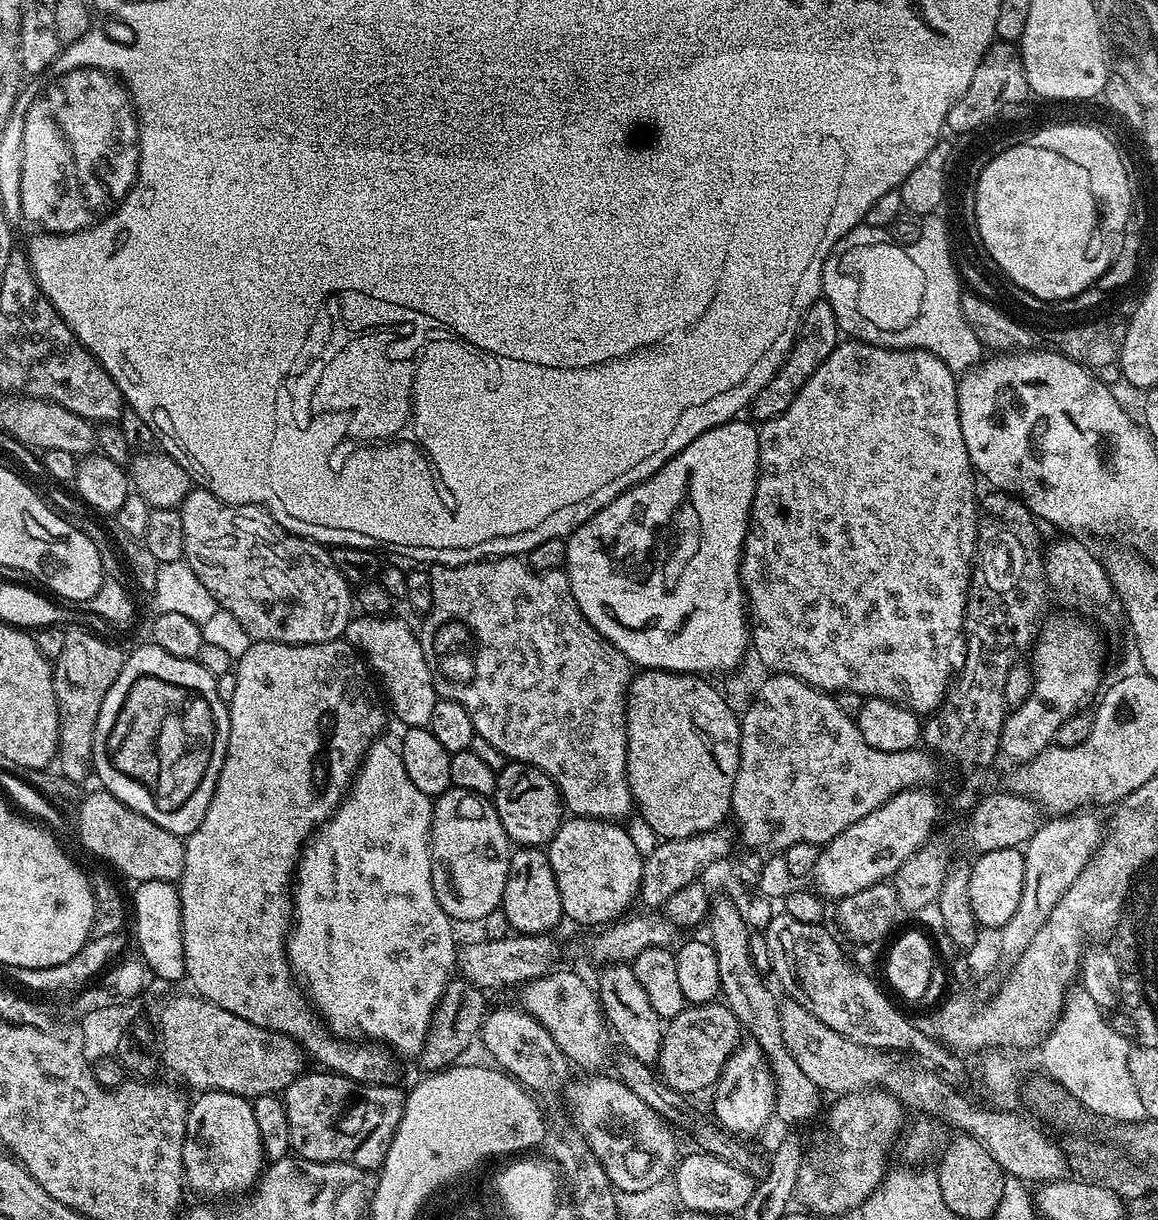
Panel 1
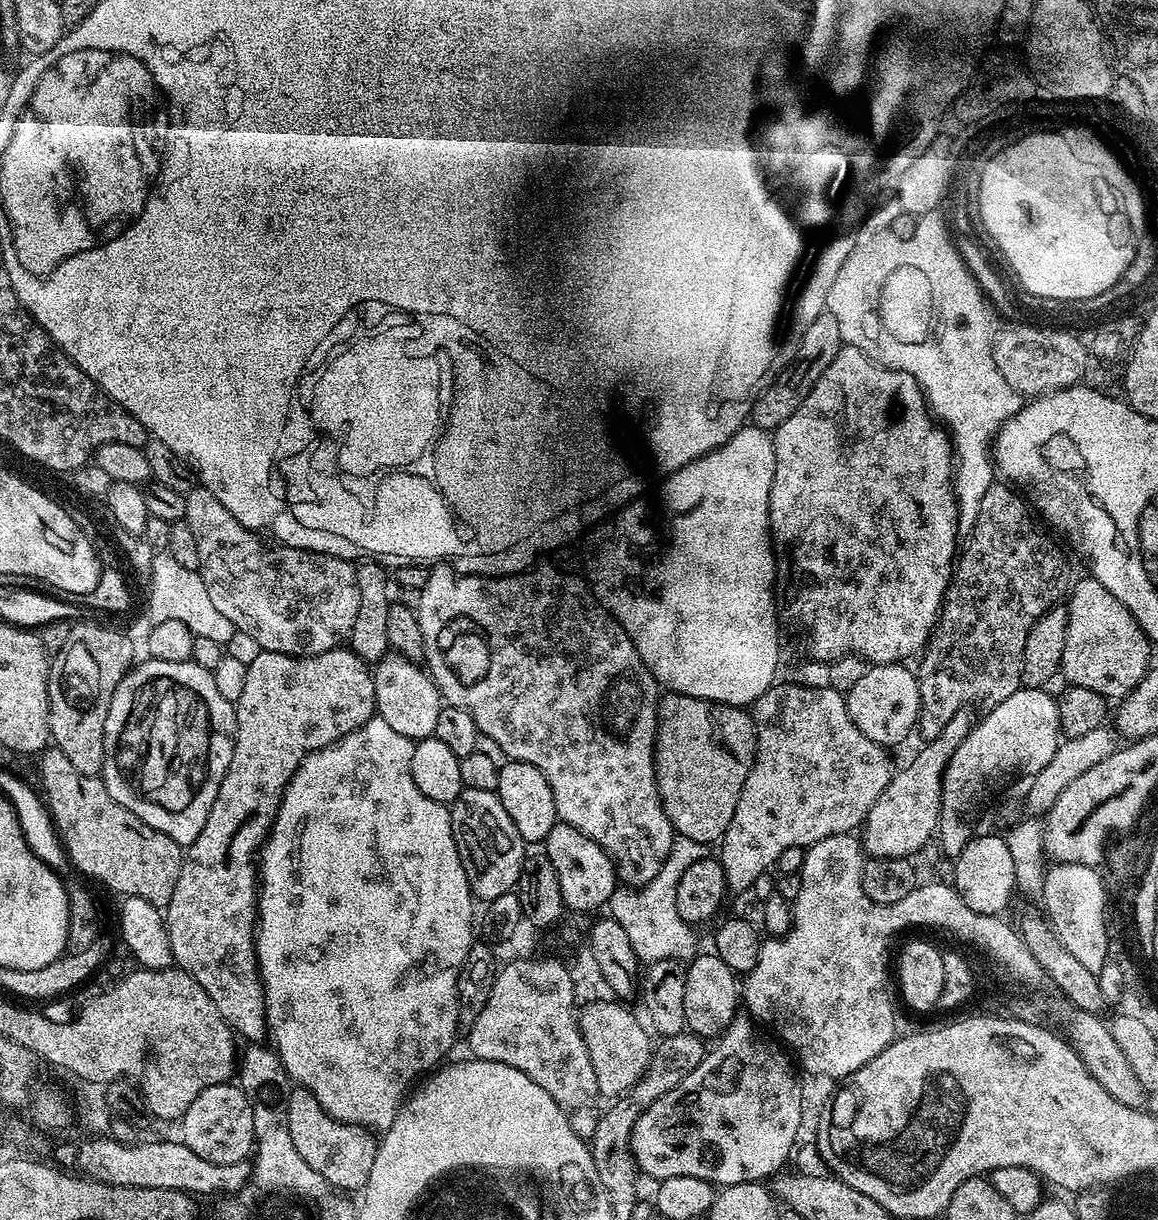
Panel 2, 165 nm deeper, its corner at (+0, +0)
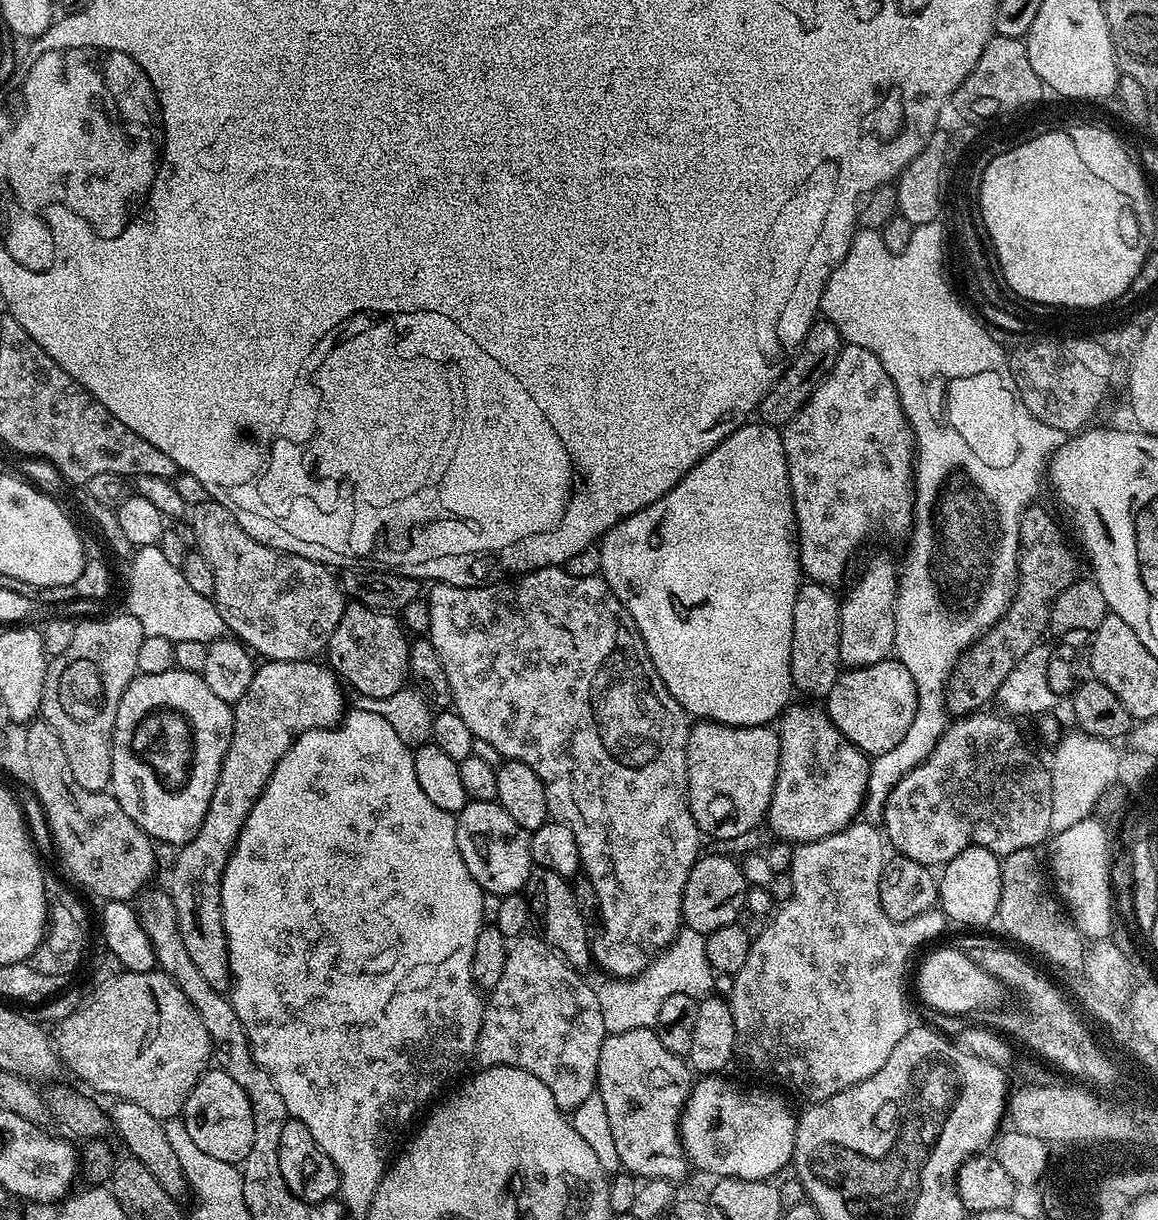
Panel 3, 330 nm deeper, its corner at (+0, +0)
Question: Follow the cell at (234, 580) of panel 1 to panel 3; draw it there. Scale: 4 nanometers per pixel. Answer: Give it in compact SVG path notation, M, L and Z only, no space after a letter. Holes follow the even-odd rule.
M203 498L197 504L191 505L186 512L186 521L192 527L192 536L197 540L198 551L206 558L206 562L210 562L210 570L214 570L214 594L211 599L216 601L216 609L218 614L222 614L222 622L225 629L236 640L243 642L257 657L269 660L310 660L320 655L327 649L330 642L330 634L334 634L334 626L338 626L338 622L344 613L346 597L337 573L333 571L329 565L319 564L316 560L310 558L302 558L298 554L290 554L289 552L280 552L276 548L266 546L262 542L258 542L254 538L250 538L250 534L246 534L246 530L242 530L242 526L234 518L234 514L230 514L230 510L226 510L226 506L222 506L217 500L211 498Z

